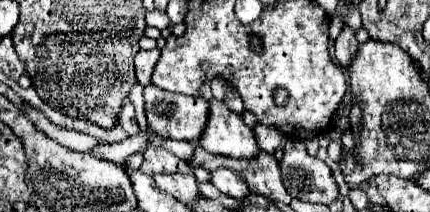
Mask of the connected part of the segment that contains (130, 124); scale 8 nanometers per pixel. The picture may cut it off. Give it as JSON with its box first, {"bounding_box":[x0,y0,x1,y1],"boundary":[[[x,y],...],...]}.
{"bounding_box":[118,99,140,135],"boundary":[[[124,99],[124,105],[120,109],[120,115],[118,115],[118,125],[128,133],[128,135],[136,135],[140,129],[138,129],[138,123],[136,123],[136,113],[134,113],[134,105],[130,103],[130,99]]]}

